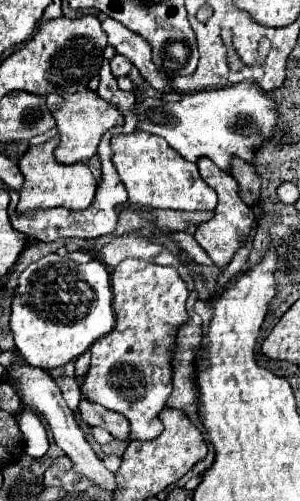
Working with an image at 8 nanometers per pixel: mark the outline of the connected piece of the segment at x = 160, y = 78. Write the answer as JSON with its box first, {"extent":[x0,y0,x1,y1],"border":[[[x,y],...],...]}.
{"extent":[102,18,172,92],"border":[[[112,18],[102,20],[102,30],[108,36],[108,46],[112,46],[118,54],[126,56],[140,70],[140,74],[150,82],[152,88],[160,92],[172,90],[168,84],[168,78],[162,72],[158,72],[158,68],[154,66],[152,48],[140,34],[124,28],[120,22]]]}

